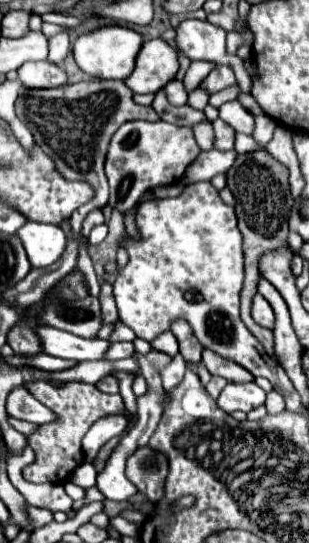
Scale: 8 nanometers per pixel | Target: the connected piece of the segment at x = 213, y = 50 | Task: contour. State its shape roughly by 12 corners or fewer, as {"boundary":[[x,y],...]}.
{"boundary":[[184,19],[176,45],[192,61],[235,72],[242,92],[252,82],[237,55],[226,55],[226,31],[206,19]]}

